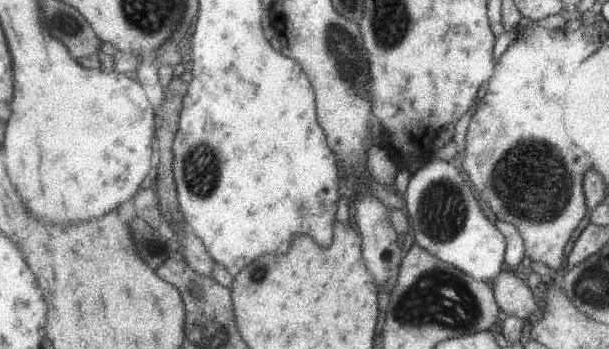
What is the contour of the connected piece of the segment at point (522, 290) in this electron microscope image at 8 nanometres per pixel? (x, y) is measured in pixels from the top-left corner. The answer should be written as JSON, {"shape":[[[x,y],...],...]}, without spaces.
{"shape":[[[505,269],[495,281],[496,301],[507,316],[516,315],[522,321],[529,321],[530,315],[541,312],[541,301],[536,301],[532,287],[522,280],[519,271]]]}

